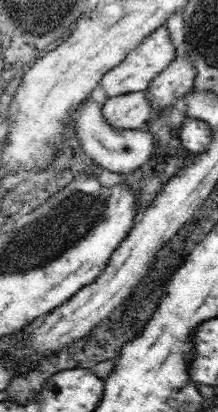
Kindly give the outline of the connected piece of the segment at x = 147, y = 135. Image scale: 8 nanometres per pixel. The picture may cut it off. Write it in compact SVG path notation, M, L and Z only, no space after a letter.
M89 96L72 118L73 133L78 135L80 144L87 155L99 166L111 172L127 174L141 168L155 151L155 137L150 131L136 129L116 129L105 123L102 106L95 103Z

